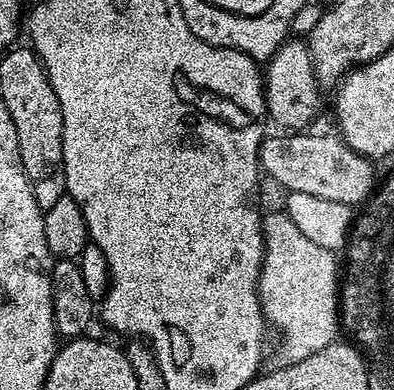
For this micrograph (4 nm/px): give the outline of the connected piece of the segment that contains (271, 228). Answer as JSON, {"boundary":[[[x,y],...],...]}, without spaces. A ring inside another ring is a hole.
{"boundary":[[[282,210],[271,211],[262,216],[263,220],[263,265],[259,268],[259,303],[263,307],[263,316],[267,318],[268,324],[272,328],[279,330],[279,335],[283,338],[283,348],[279,351],[280,364],[286,365],[296,363],[297,361],[305,361],[305,357],[313,357],[313,353],[321,353],[321,349],[325,349],[325,345],[336,342],[337,336],[341,331],[341,320],[339,318],[339,288],[341,286],[341,263],[337,260],[336,252],[319,247],[317,241],[309,241],[309,237],[305,237],[305,233],[301,233],[301,229],[297,229],[297,225],[293,225],[293,221]]]}

